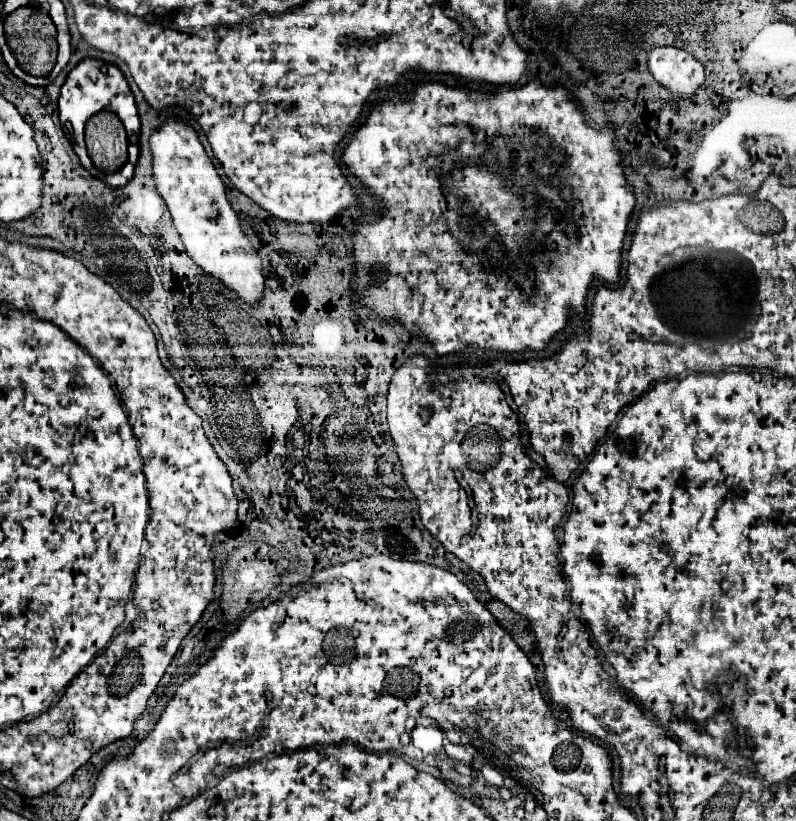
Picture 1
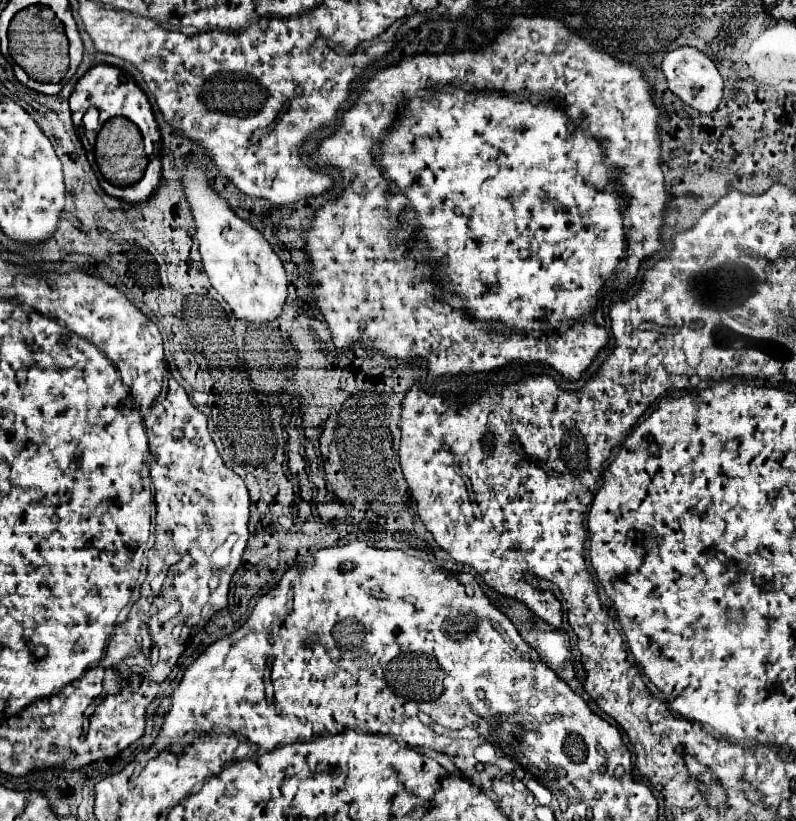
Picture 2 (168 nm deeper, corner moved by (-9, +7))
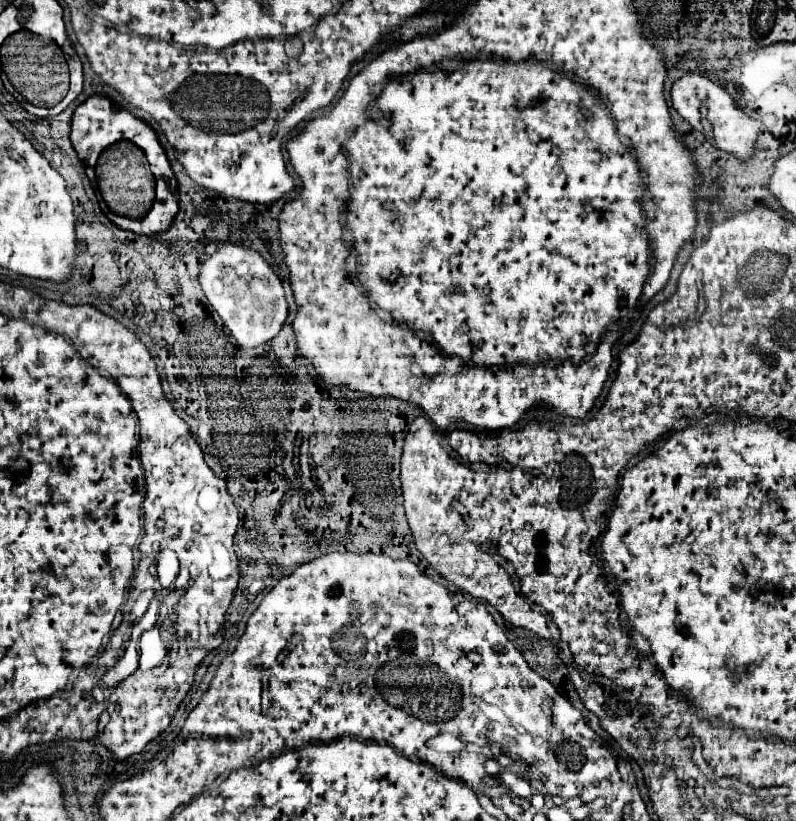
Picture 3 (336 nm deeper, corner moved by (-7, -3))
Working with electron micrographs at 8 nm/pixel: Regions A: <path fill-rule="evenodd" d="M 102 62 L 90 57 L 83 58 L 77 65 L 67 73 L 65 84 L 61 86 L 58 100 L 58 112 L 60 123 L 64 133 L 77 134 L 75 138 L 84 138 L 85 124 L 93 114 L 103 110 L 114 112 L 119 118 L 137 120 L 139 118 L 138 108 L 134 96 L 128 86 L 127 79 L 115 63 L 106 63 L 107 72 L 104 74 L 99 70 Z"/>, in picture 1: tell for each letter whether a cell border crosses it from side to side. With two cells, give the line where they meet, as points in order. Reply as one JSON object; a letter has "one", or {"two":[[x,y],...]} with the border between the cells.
{"A":"one"}

